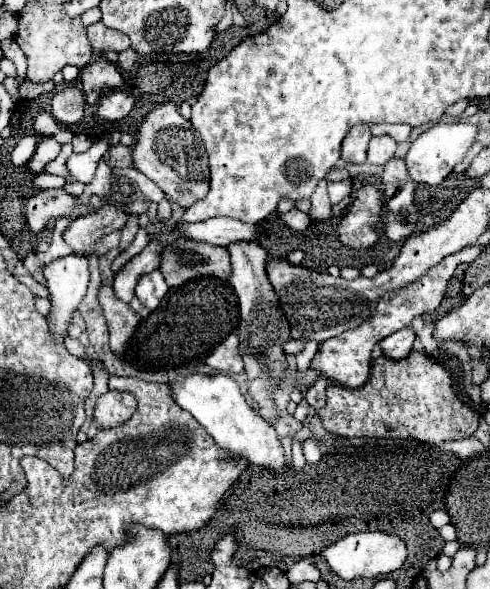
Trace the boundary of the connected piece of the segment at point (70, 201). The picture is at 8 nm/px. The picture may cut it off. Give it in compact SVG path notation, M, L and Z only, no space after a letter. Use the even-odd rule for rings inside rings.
M47 189L29 197L25 207L25 219L31 233L39 233L47 227L49 221L57 221L61 217L77 219L93 213L93 209L79 203L77 197L67 195L63 189Z

